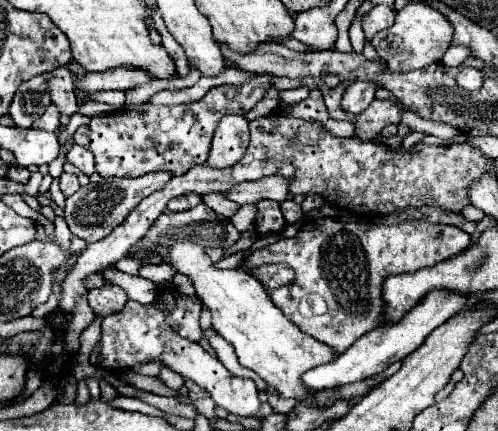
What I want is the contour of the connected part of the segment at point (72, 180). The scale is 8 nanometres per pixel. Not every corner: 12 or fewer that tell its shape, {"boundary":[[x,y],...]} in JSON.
{"boundary":[[60,175],[60,191],[70,197],[78,191],[78,177]]}

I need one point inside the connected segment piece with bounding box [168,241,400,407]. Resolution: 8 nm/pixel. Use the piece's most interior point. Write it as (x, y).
(272, 346)

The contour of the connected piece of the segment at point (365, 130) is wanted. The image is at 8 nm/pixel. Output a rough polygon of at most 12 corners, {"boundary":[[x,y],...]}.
{"boundary":[[374,101],[358,115],[356,137],[374,139],[388,123],[398,125],[404,109]]}

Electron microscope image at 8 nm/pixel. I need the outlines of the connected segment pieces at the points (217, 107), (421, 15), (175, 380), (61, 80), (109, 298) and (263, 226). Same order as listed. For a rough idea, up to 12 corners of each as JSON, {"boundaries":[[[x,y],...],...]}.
{"boundaries":[[[270,75],[188,105],[122,107],[74,141],[102,177],[184,175]],[[410,3],[372,39],[390,47],[392,71],[440,63],[452,25]],[[162,367],[158,378],[168,387],[179,390],[184,377]],[[66,65],[52,71],[48,81],[52,103],[66,129],[78,111],[78,99]],[[116,285],[92,289],[88,301],[96,315],[120,311],[128,295]],[[260,201],[256,231],[276,233],[286,225],[276,201]]]}

